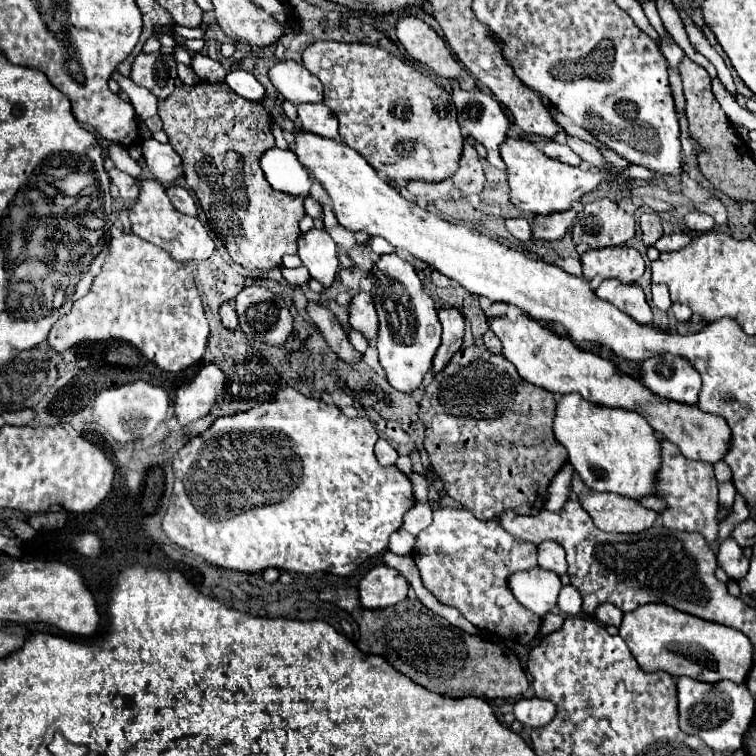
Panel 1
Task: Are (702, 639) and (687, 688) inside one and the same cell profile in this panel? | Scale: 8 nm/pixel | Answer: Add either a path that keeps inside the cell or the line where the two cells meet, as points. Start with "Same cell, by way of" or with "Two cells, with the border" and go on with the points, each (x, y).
Two cells, with the border (676, 678), (687, 676), (691, 677), (691, 679), (710, 684), (726, 680), (734, 681), (739, 685), (746, 684)

